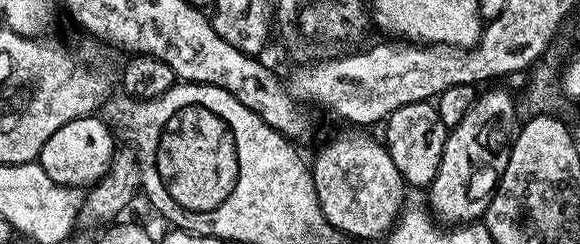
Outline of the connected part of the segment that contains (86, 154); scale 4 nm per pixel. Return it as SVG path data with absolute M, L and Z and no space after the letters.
M87 115L72 119L72 123L64 123L64 127L60 127L60 131L56 131L56 135L52 135L48 143L44 143L40 164L42 170L57 185L89 187L110 170L110 161L113 160L115 152L115 135L109 124L101 116L98 118Z

